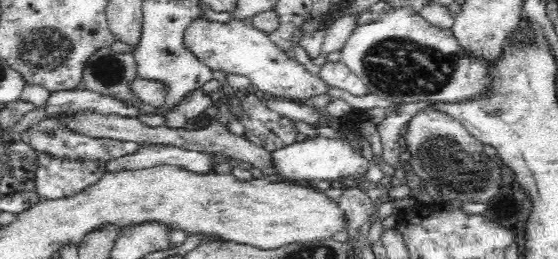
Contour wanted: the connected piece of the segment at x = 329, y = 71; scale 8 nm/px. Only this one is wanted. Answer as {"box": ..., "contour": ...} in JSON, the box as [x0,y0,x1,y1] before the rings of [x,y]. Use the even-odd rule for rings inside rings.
{"box":[318,60,369,98],"contour":[[[340,60],[336,62],[327,61],[322,64],[318,75],[328,87],[346,90],[352,96],[362,98],[362,96],[369,93],[366,83],[353,72],[350,72],[349,68],[342,64]]]}

